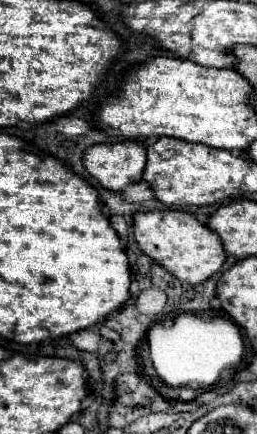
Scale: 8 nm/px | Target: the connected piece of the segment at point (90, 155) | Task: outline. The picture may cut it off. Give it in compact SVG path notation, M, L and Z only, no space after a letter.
M137 141L101 143L83 153L83 167L93 175L101 187L121 191L123 187L141 181L143 175L143 145Z

